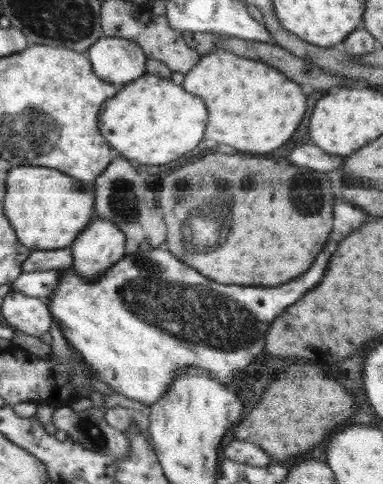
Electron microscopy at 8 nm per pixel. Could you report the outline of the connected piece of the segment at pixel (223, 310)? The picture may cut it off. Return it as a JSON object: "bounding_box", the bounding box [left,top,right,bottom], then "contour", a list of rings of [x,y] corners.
{"bounding_box":[45,201,367,406],"contour":[[[343,201],[335,204],[333,215],[335,217],[333,217],[331,237],[325,249],[317,255],[313,267],[309,267],[309,271],[303,273],[301,277],[279,287],[237,287],[237,285],[215,283],[213,279],[207,279],[205,275],[183,264],[163,245],[147,251],[125,254],[103,276],[97,277],[97,280],[81,278],[73,267],[63,272],[57,271],[59,275],[57,287],[45,301],[50,309],[52,321],[59,323],[62,335],[69,346],[82,355],[83,361],[94,367],[99,380],[108,383],[115,392],[129,399],[135,399],[148,406],[157,402],[162,395],[165,395],[177,377],[178,369],[182,367],[204,368],[209,372],[211,379],[222,383],[237,381],[239,367],[241,371],[249,367],[266,346],[266,333],[273,320],[289,305],[297,303],[301,295],[305,295],[323,279],[329,257],[337,249],[337,243],[341,243],[345,235],[353,233],[363,223],[367,223],[367,215],[361,209]]]}

